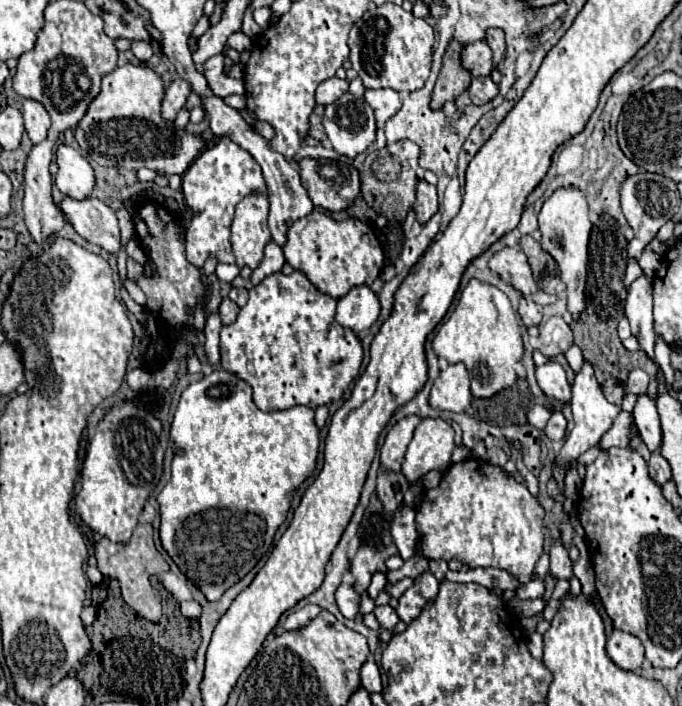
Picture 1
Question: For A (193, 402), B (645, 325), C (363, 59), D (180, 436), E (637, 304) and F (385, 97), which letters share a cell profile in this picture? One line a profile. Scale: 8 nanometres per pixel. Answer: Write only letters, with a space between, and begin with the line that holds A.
A D
B E
C
F

